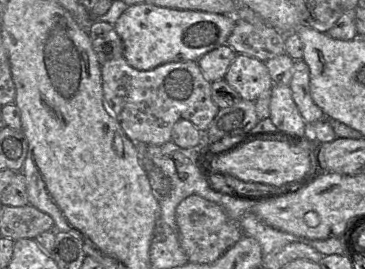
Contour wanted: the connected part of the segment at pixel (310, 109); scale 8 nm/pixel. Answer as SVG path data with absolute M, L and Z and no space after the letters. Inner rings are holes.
M302 59L295 61L289 88L302 118L307 124L312 124L326 117L311 97L309 80L310 72L307 64Z

